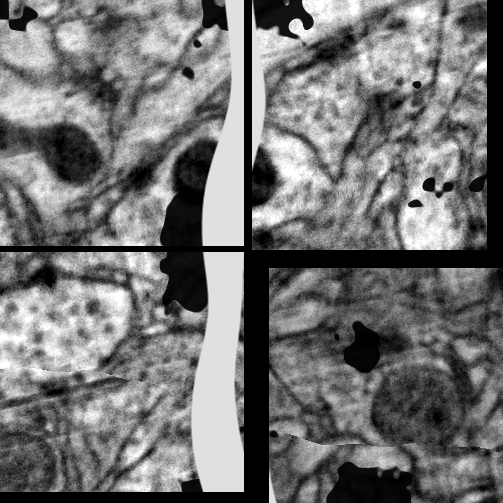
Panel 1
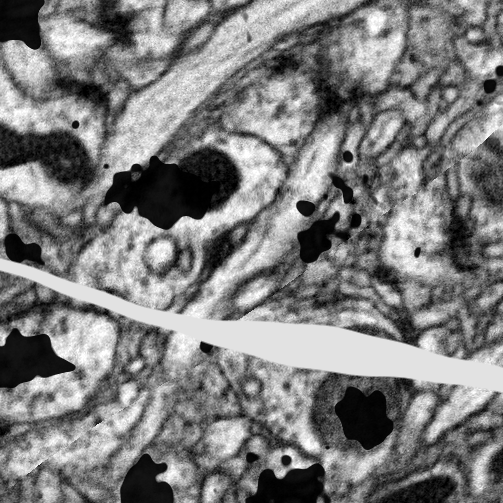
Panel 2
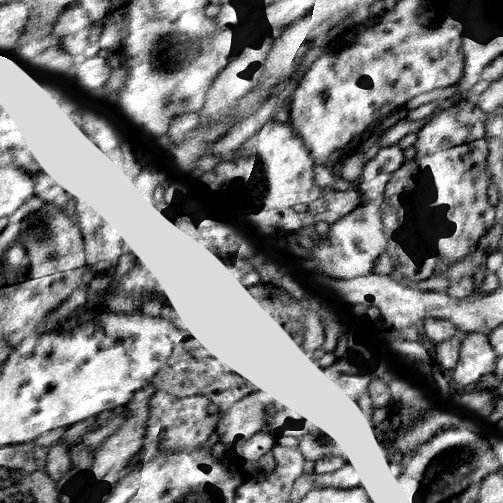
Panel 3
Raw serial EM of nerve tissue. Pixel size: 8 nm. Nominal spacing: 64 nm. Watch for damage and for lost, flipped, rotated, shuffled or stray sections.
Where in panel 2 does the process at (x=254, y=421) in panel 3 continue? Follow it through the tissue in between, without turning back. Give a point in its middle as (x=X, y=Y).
(x=225, y=440)

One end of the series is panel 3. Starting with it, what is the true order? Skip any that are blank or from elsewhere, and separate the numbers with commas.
3, 1, 2

